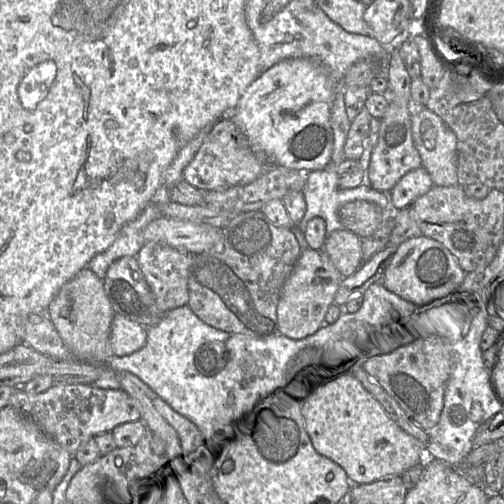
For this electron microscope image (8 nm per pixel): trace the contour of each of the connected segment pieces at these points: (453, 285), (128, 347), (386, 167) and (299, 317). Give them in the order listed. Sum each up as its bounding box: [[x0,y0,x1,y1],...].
[[380,235,467,303],[109,313,147,356],[367,100,422,193],[277,247,343,339]]

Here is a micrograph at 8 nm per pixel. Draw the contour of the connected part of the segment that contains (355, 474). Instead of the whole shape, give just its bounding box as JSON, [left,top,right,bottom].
[300,376,425,484]

